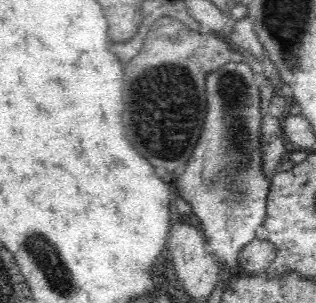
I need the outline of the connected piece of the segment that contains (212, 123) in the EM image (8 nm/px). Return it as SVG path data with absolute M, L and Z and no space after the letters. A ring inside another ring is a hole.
M228 61L214 71L208 71L204 81L207 114L202 135L192 157L187 161L186 170L180 174L174 186L180 197L190 203L192 213L202 221L200 230L215 260L226 264L229 269L238 265L239 252L244 245L261 234L262 221L266 217L266 195L270 180L260 168L260 94L248 61Z

